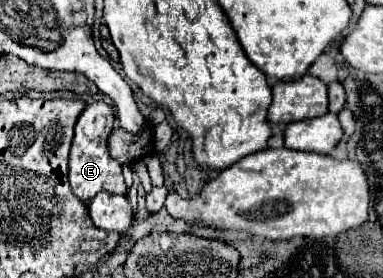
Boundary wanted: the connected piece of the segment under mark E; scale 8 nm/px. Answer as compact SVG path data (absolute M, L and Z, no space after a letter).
M93 102L81 112L75 124L75 138L73 138L73 146L69 154L69 182L71 182L73 194L85 204L97 192L103 192L103 190L111 194L121 194L121 196L127 194L127 186L121 174L121 164L111 158L109 146L107 146L107 138L113 130L113 122L115 122L113 106L105 102Z

